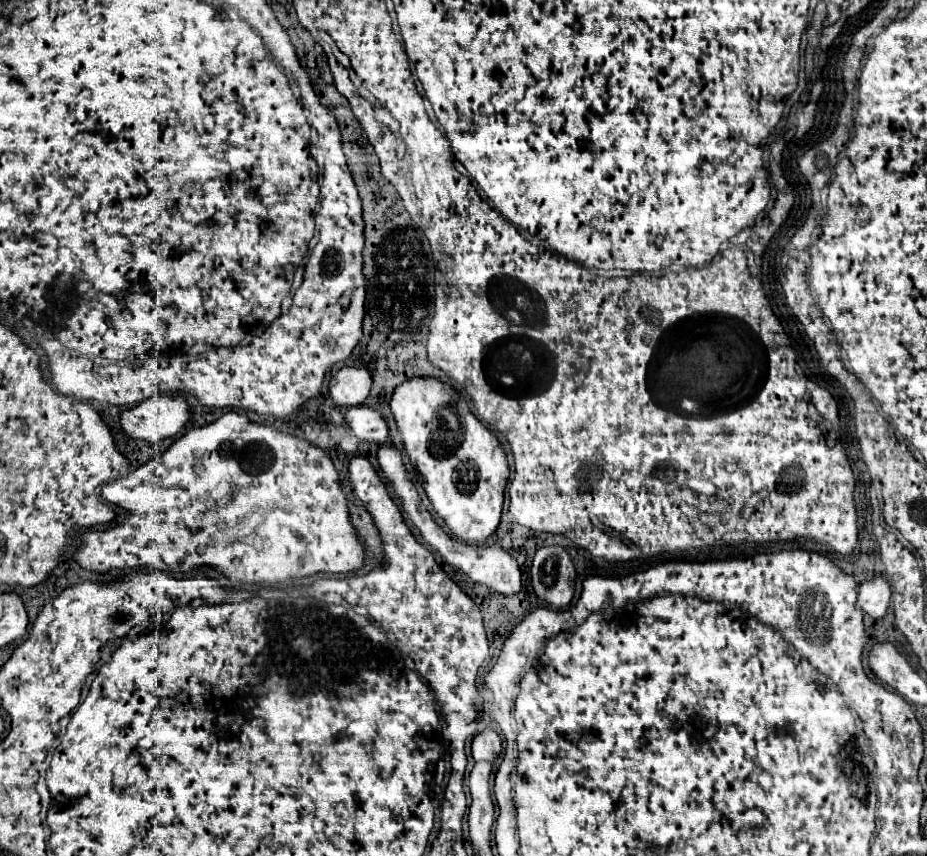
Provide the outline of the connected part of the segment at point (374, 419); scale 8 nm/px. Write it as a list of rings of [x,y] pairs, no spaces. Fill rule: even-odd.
[[[367,405],[347,409],[345,421],[347,421],[353,435],[359,441],[379,443],[381,445],[389,437],[389,429],[387,429],[387,423],[383,421],[383,417],[377,411],[373,411],[371,407],[367,407]]]

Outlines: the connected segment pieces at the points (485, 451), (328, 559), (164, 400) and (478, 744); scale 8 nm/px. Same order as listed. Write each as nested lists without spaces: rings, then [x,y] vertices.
[[[411,379],[399,385],[391,397],[391,413],[403,437],[403,447],[409,457],[409,463],[413,465],[413,469],[417,469],[417,481],[427,493],[435,513],[445,521],[445,525],[457,539],[471,545],[485,543],[499,525],[503,509],[503,491],[509,479],[507,457],[497,437],[475,419],[465,399],[457,391],[437,379]]]
[[[229,411],[223,417],[219,417],[217,421],[205,425],[205,427],[197,427],[187,431],[179,441],[175,441],[163,455],[159,455],[157,459],[151,459],[149,463],[141,465],[139,469],[135,469],[133,473],[129,473],[127,477],[115,479],[113,483],[107,483],[101,487],[101,495],[103,499],[107,499],[109,503],[121,507],[124,511],[124,517],[119,525],[111,527],[109,531],[87,531],[83,535],[83,547],[73,555],[73,559],[83,565],[89,571],[97,571],[97,573],[105,573],[109,569],[125,569],[125,567],[153,567],[157,571],[166,571],[168,573],[177,573],[177,571],[191,571],[193,567],[199,565],[211,565],[215,569],[219,569],[223,575],[227,575],[233,581],[239,583],[281,583],[287,579],[297,579],[297,577],[307,577],[307,575],[315,575],[315,573],[349,573],[355,571],[363,565],[363,547],[355,535],[355,529],[349,521],[349,513],[347,513],[347,497],[341,489],[339,483],[339,475],[329,459],[329,455],[325,451],[321,451],[319,447],[297,439],[293,435],[285,435],[279,433],[271,427],[265,425],[257,425],[251,423],[245,415],[237,413],[237,411]]]
[[[157,395],[123,411],[121,427],[133,439],[159,443],[175,435],[189,419],[189,407],[183,397]]]
[[[485,729],[481,731],[471,745],[471,755],[475,761],[487,761],[487,763],[495,763],[495,759],[501,753],[501,739],[493,729]]]

